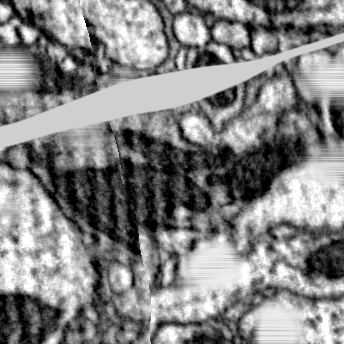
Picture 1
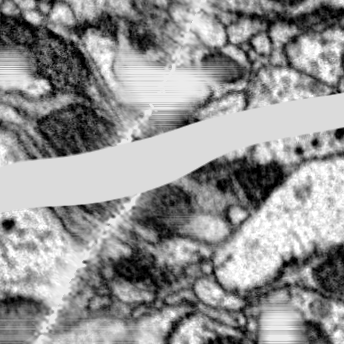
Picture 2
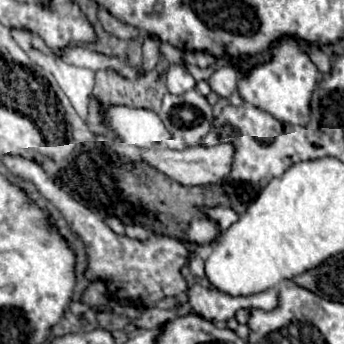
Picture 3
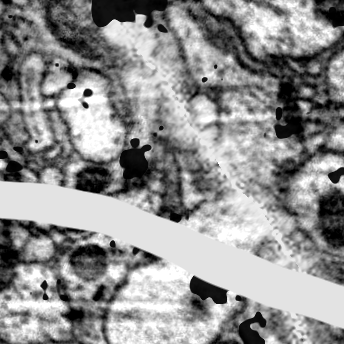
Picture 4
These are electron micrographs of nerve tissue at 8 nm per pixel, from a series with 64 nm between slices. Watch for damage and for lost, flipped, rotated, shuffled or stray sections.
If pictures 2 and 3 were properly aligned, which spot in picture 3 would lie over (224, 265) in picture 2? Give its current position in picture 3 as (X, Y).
(216, 269)

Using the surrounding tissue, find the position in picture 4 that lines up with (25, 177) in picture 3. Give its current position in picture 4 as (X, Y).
(178, 15)

